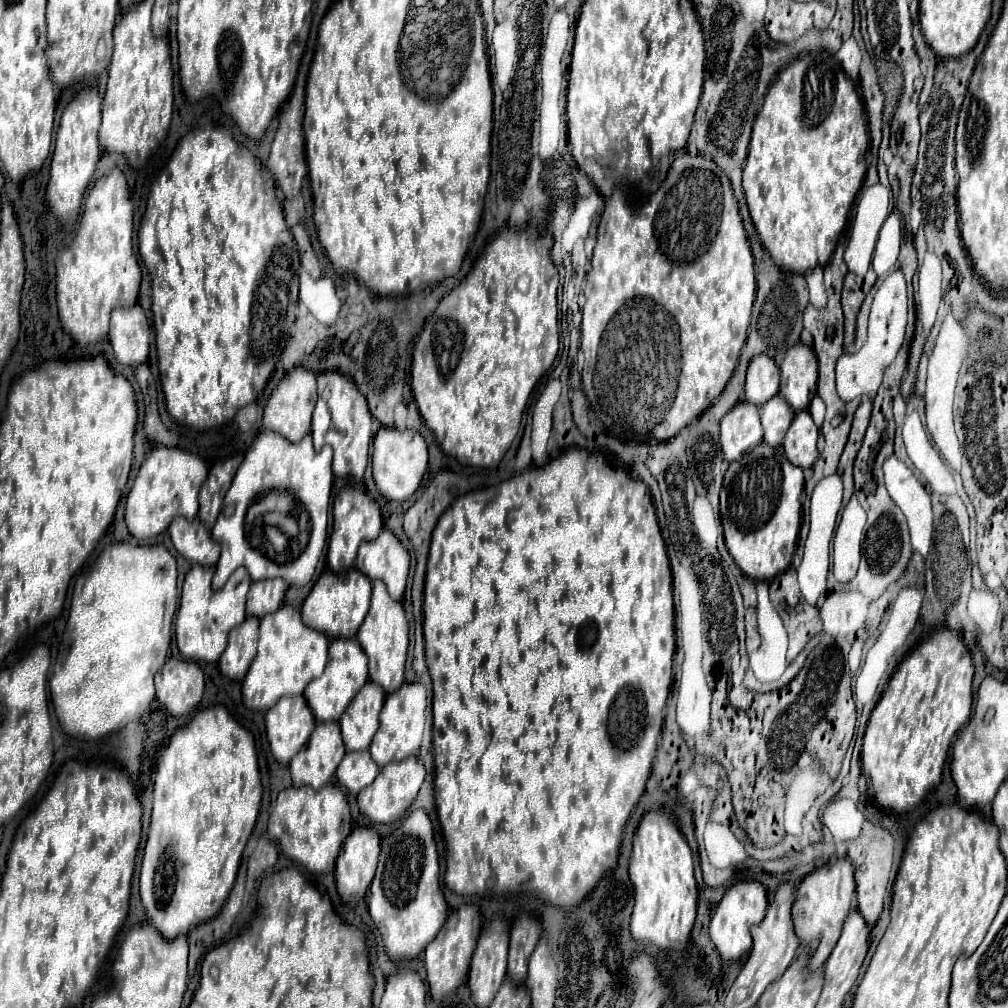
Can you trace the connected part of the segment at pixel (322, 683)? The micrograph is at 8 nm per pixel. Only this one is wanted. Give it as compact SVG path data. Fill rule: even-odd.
M351 638L349 642L331 642L329 660L327 660L323 674L317 680L313 680L305 688L305 694L303 694L311 712L315 714L315 720L317 722L339 722L339 718L343 716L351 700L357 696L361 686L365 686L365 682L369 680L367 670L369 668L367 668L365 652L361 650L361 646L357 646L355 638Z

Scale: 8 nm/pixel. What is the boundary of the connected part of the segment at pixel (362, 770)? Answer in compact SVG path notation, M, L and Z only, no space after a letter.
M369 752L347 754L345 762L341 762L341 766L337 768L339 784L353 796L357 796L363 788L367 788L377 774L379 770L377 766L373 766L373 758L369 758Z

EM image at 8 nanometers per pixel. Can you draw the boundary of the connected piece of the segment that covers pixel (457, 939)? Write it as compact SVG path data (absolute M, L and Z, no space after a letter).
M459 906L449 914L445 926L441 928L441 934L437 934L437 938L425 948L425 968L427 968L429 990L437 1004L445 996L457 992L457 988L465 982L479 932L481 932L481 918L479 918L477 906Z

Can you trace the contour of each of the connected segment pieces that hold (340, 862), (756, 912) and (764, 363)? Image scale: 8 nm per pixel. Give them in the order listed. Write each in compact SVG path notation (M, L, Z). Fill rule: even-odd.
M353 828L353 834L345 840L335 866L337 890L343 902L357 904L365 898L377 870L379 852L381 838L377 832Z
M739 882L727 890L727 894L719 902L719 906L711 918L711 924L709 924L709 936L715 944L717 954L725 962L741 960L749 952L749 948L751 948L749 928L753 924L761 924L761 920L765 918L765 912L767 912L767 904L769 904L767 890L759 882Z
M757 356L749 362L745 400L755 406L763 406L779 392L779 366L769 356Z

